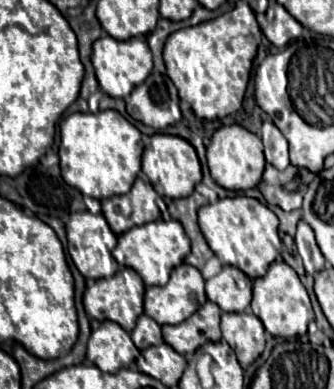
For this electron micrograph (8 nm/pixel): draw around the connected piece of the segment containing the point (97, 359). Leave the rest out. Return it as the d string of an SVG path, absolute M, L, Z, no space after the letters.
M103 321L89 337L87 359L105 373L129 367L139 357L139 349L129 333L113 321Z

